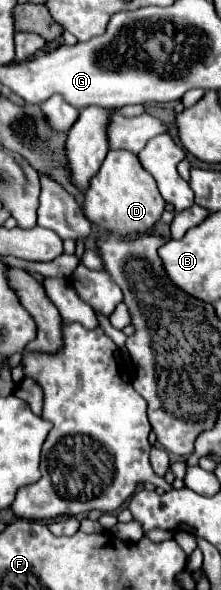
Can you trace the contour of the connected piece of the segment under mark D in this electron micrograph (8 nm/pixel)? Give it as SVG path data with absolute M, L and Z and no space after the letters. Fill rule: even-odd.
M110 150L100 172L90 180L82 210L92 224L108 232L116 232L122 238L132 238L150 232L160 220L164 206L166 200L160 196L156 182L148 176L148 172L144 172L144 168L140 168L136 156L124 150Z

